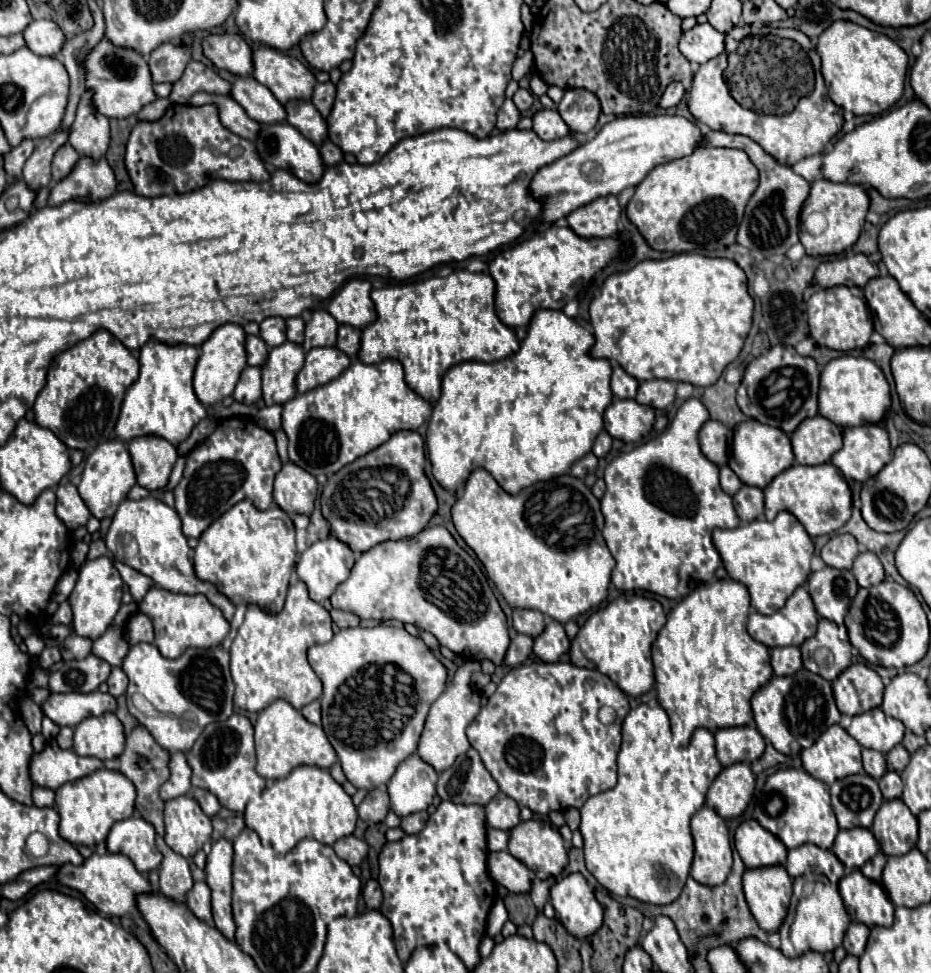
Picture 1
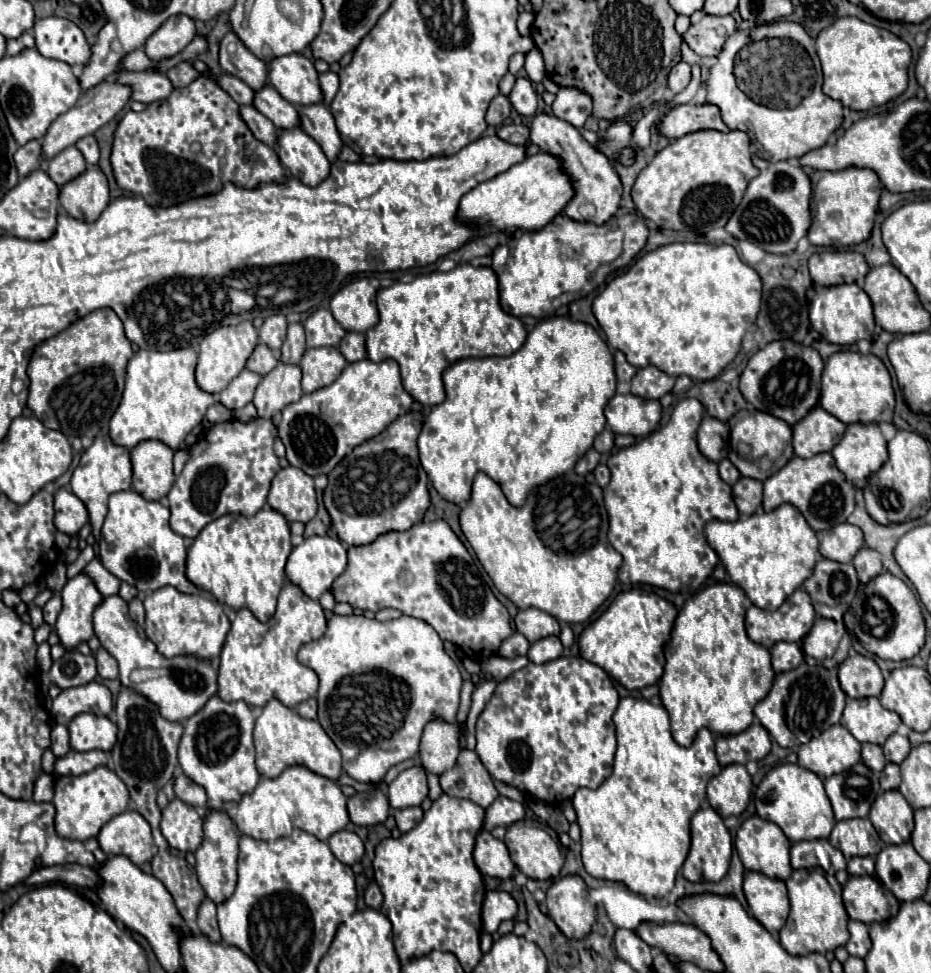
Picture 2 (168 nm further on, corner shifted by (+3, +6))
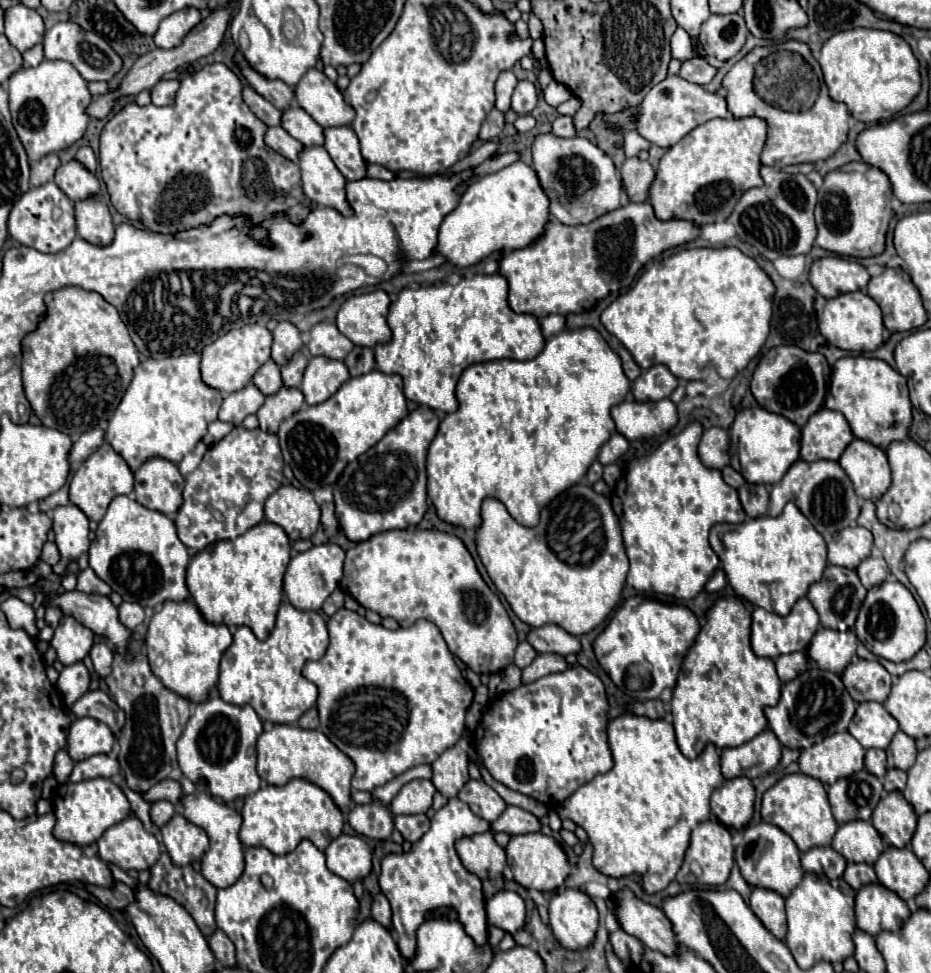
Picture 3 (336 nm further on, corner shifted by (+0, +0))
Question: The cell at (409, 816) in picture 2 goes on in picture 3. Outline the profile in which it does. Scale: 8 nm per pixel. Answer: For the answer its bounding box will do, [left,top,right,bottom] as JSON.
[394,814,430,842]

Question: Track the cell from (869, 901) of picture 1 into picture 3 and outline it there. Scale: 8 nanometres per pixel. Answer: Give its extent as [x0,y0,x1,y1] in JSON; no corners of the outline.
[856,882,910,936]

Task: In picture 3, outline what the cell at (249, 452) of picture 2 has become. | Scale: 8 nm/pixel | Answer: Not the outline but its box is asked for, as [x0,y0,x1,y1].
[174,426,284,550]

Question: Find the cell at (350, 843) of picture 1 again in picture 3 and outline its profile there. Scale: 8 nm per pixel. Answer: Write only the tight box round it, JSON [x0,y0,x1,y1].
[324,834,372,882]

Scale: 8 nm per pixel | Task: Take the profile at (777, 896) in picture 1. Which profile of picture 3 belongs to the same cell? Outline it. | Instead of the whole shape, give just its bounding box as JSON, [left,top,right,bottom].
[750,888,786,938]

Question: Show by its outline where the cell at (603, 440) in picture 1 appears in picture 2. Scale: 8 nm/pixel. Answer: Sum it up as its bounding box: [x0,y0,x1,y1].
[593,428,615,454]

